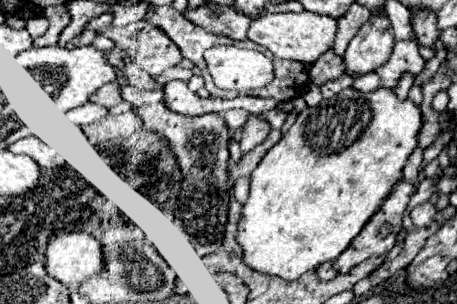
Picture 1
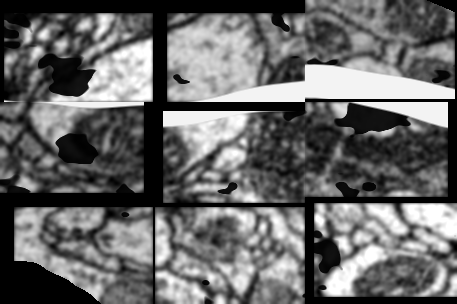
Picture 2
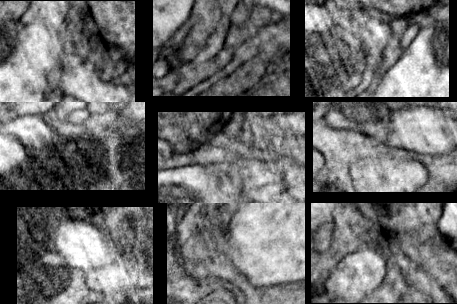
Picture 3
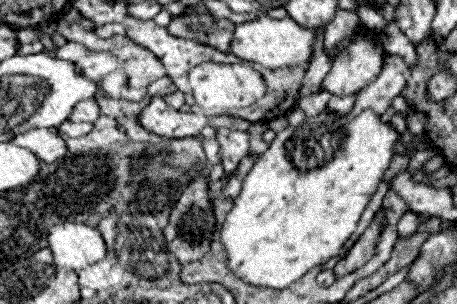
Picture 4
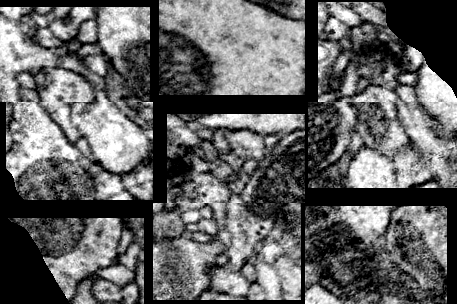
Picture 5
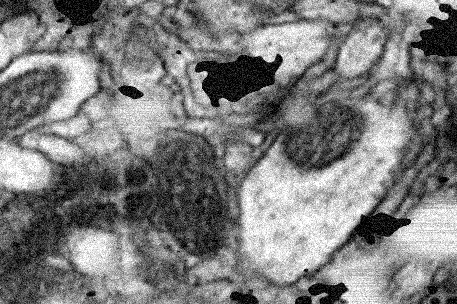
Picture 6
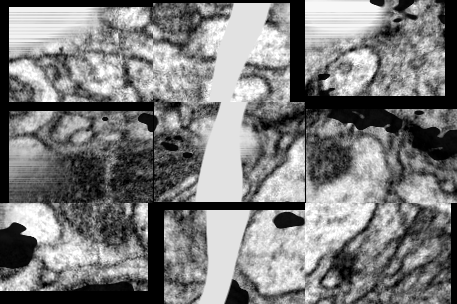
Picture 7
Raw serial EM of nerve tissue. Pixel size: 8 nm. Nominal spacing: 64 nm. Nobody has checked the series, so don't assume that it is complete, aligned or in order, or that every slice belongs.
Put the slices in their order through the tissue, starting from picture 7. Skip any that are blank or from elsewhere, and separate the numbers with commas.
7, 3, 4, 1, 6, 2, 5

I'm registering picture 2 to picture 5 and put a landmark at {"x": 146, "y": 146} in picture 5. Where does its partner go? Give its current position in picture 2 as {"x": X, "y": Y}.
{"x": 162, "y": 227}

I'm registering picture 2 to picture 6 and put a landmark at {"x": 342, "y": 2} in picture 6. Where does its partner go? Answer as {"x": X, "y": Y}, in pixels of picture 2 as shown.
{"x": 80, "y": 258}

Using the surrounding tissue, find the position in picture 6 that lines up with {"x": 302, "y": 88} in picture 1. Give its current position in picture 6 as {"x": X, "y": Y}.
{"x": 283, "y": 105}

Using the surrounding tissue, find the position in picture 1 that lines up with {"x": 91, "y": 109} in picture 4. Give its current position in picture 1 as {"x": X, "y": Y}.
{"x": 107, "y": 95}

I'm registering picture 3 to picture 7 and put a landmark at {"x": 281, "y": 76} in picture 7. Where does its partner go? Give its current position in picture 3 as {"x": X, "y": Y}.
{"x": 439, "y": 160}

